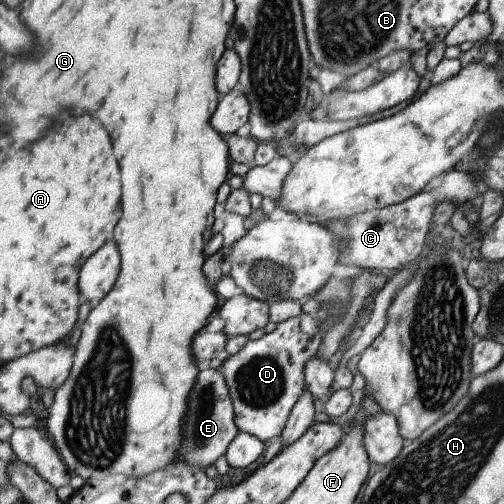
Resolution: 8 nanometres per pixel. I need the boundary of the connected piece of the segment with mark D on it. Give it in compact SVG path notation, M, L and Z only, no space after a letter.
M303 314L299 317L278 324L278 328L270 334L263 335L259 340L251 340L245 344L241 352L230 356L221 366L224 378L230 389L236 411L238 429L257 436L261 441L282 435L286 428L295 404L306 391L306 364L316 355L320 345L319 316Z

